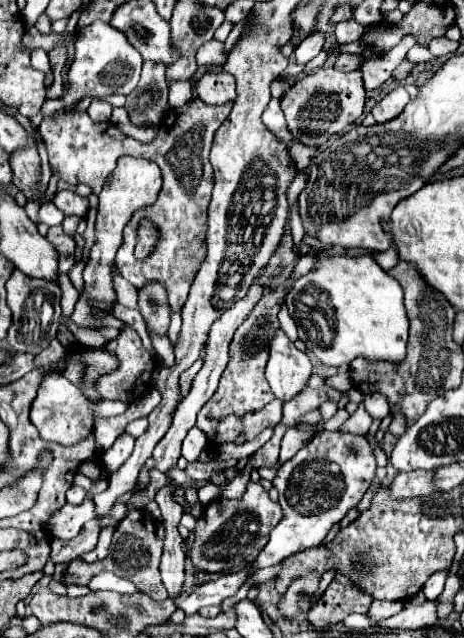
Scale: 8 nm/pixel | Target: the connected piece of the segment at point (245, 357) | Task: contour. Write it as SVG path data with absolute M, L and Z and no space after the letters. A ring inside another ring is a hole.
M284 281L274 291L268 291L258 301L254 311L246 317L246 321L234 333L234 339L230 343L230 363L222 373L222 379L220 379L220 385L218 385L216 393L200 409L198 421L196 421L196 425L202 431L206 431L210 445L212 445L212 437L214 437L214 431L216 431L216 423L222 415L230 415L230 413L244 415L246 411L262 409L266 403L270 403L274 399L274 393L270 391L270 385L266 383L266 377L264 377L264 367L266 367L266 361L268 361L270 341L274 337L274 331L280 327L276 315L280 311L278 305L286 295L286 287L288 287L288 283Z

